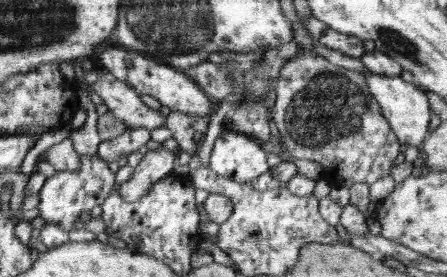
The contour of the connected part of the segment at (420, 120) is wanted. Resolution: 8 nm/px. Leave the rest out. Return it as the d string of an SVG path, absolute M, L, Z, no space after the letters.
M361 72L367 79L369 91L373 97L377 99L381 114L389 122L389 126L393 129L393 133L398 141L406 147L421 146L429 132L429 122L431 122L431 105L429 105L429 97L427 92L418 88L415 84L407 83L401 79L401 76L383 76L373 74L373 72Z

